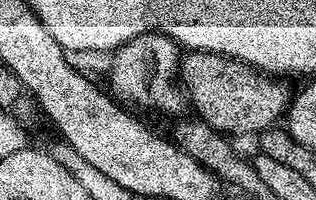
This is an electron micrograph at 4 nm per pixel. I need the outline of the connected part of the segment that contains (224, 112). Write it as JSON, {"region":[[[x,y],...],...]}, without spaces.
{"region":[[[189,51],[181,60],[179,82],[183,94],[190,108],[194,107],[196,118],[228,137],[234,135],[256,136],[258,133],[268,131],[278,122],[277,118],[288,112],[291,102],[291,91],[284,87],[280,78],[266,75],[249,67],[239,59],[228,59],[225,55],[216,55],[210,51]]]}

